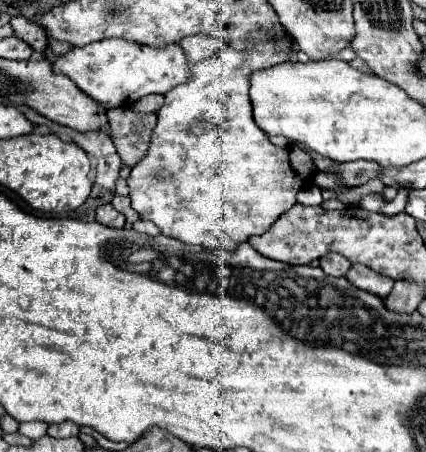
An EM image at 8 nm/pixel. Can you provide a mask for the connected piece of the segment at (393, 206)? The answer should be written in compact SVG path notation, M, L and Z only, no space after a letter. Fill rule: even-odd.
M402 187L400 191L398 191L398 195L384 207L384 211L380 211L380 213L384 213L384 215L396 215L398 211L404 211L404 205L406 205L406 201L408 201L408 195L410 195L410 187Z

